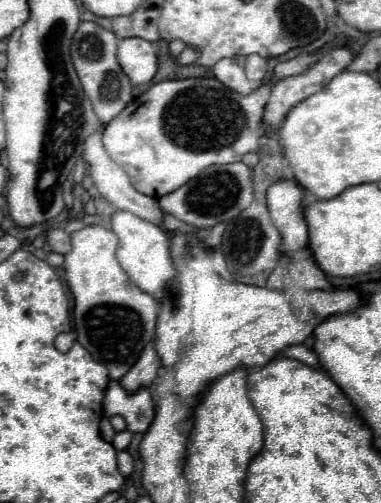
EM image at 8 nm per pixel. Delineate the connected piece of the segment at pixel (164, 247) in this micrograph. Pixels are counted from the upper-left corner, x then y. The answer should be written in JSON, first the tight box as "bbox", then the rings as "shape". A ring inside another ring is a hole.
{"bbox":[112,212,176,302],"shape":[[[116,212],[112,214],[112,230],[116,232],[120,246],[118,246],[118,262],[124,268],[124,272],[128,274],[128,278],[142,290],[148,292],[154,300],[160,302],[160,296],[164,296],[164,288],[166,284],[176,276],[176,268],[172,264],[170,258],[170,248],[168,248],[168,236],[166,232],[156,226],[150,224],[130,212]]]}

